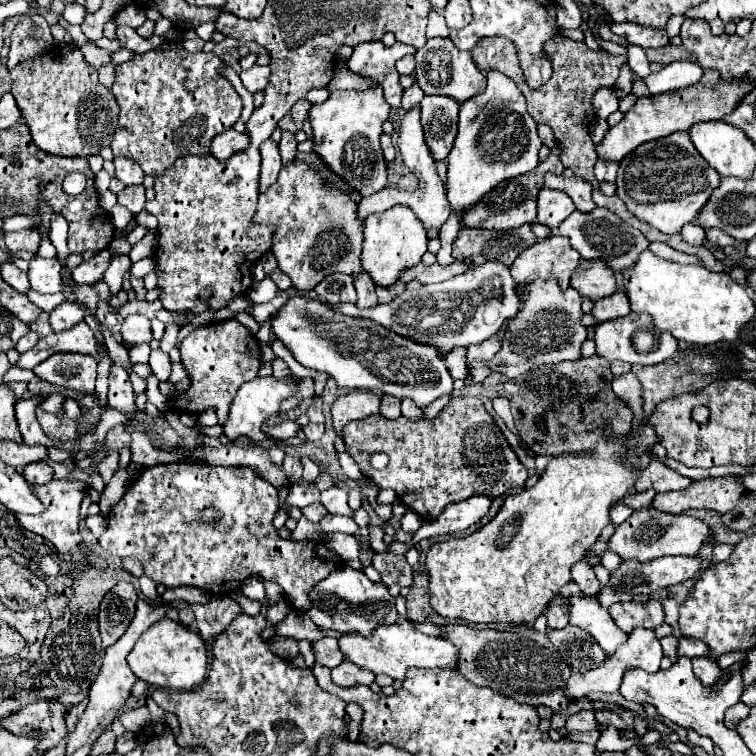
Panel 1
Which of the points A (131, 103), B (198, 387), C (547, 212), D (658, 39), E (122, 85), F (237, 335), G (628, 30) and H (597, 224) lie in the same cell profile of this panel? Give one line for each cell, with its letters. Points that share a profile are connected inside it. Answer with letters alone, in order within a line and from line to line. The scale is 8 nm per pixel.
A E
B F
C
D G
H

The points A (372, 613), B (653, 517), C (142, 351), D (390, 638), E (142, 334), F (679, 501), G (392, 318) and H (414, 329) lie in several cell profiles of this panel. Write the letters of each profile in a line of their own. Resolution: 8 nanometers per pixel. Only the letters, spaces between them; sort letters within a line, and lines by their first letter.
A
B
C
D
E
F
G H

